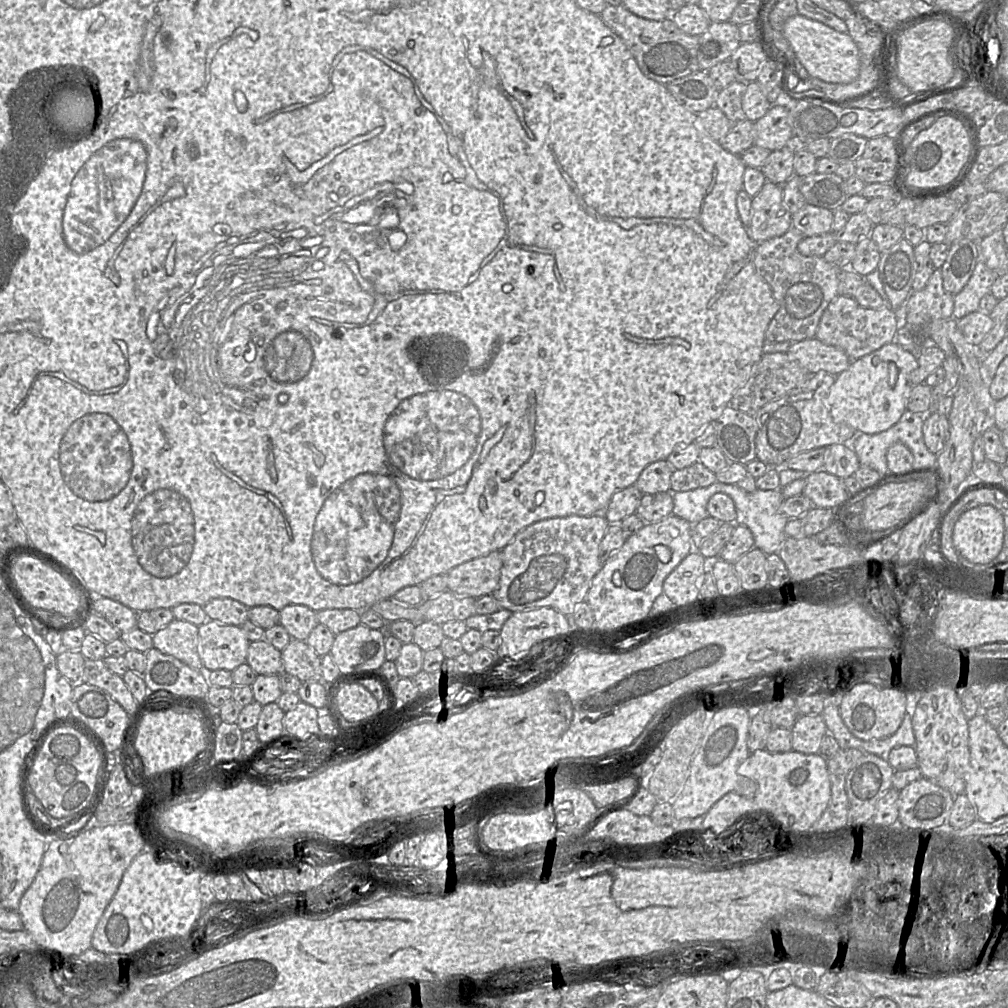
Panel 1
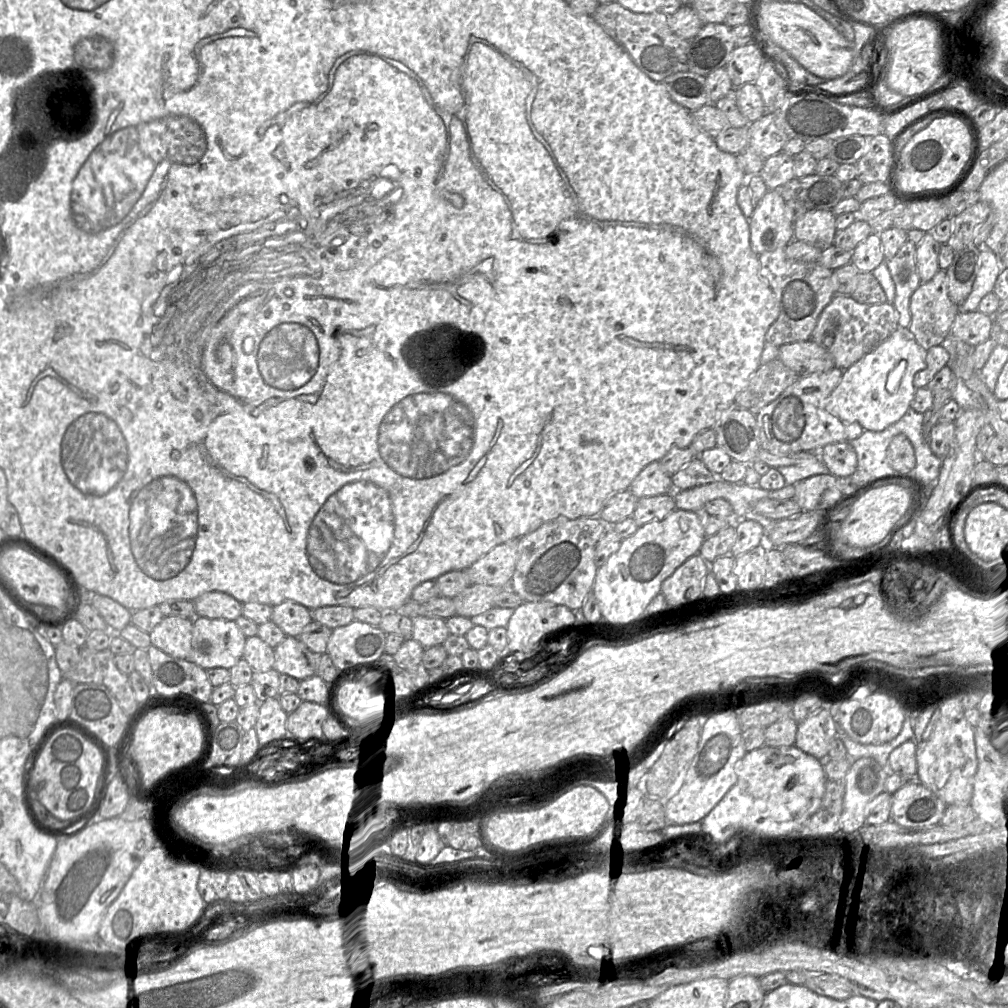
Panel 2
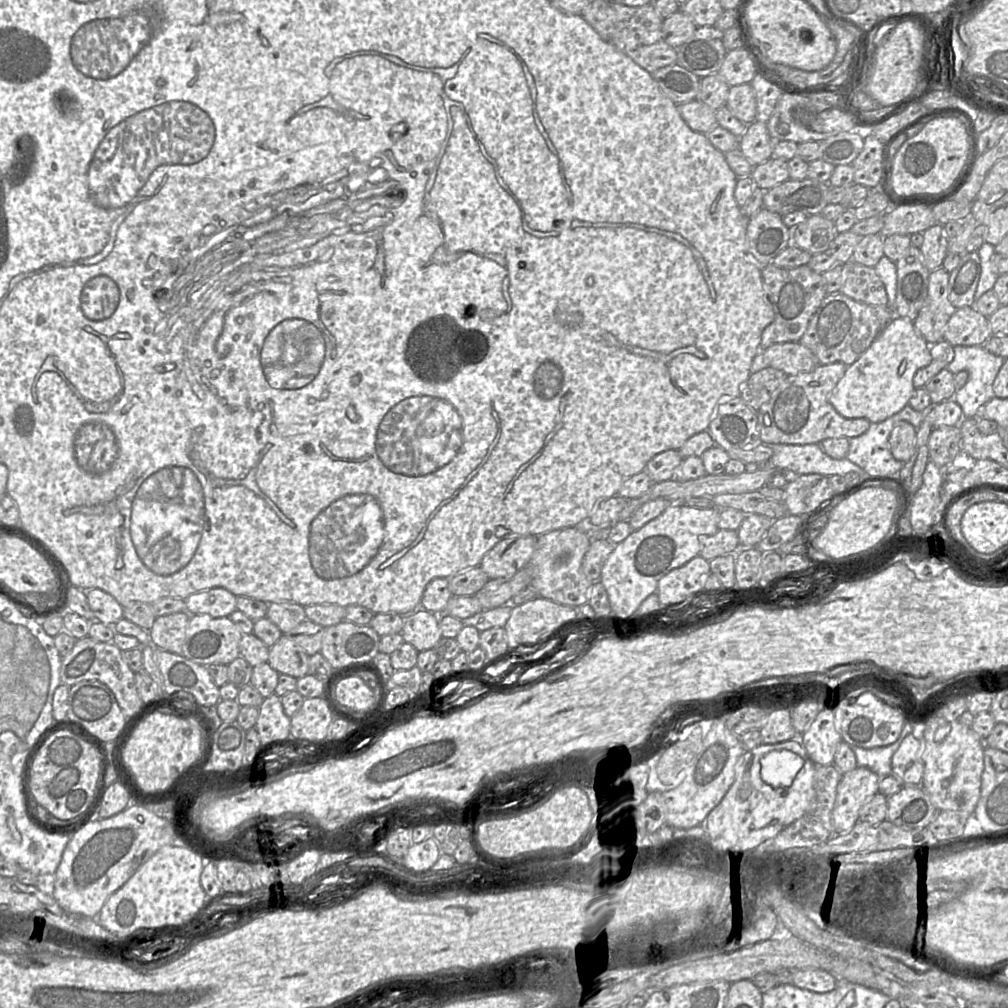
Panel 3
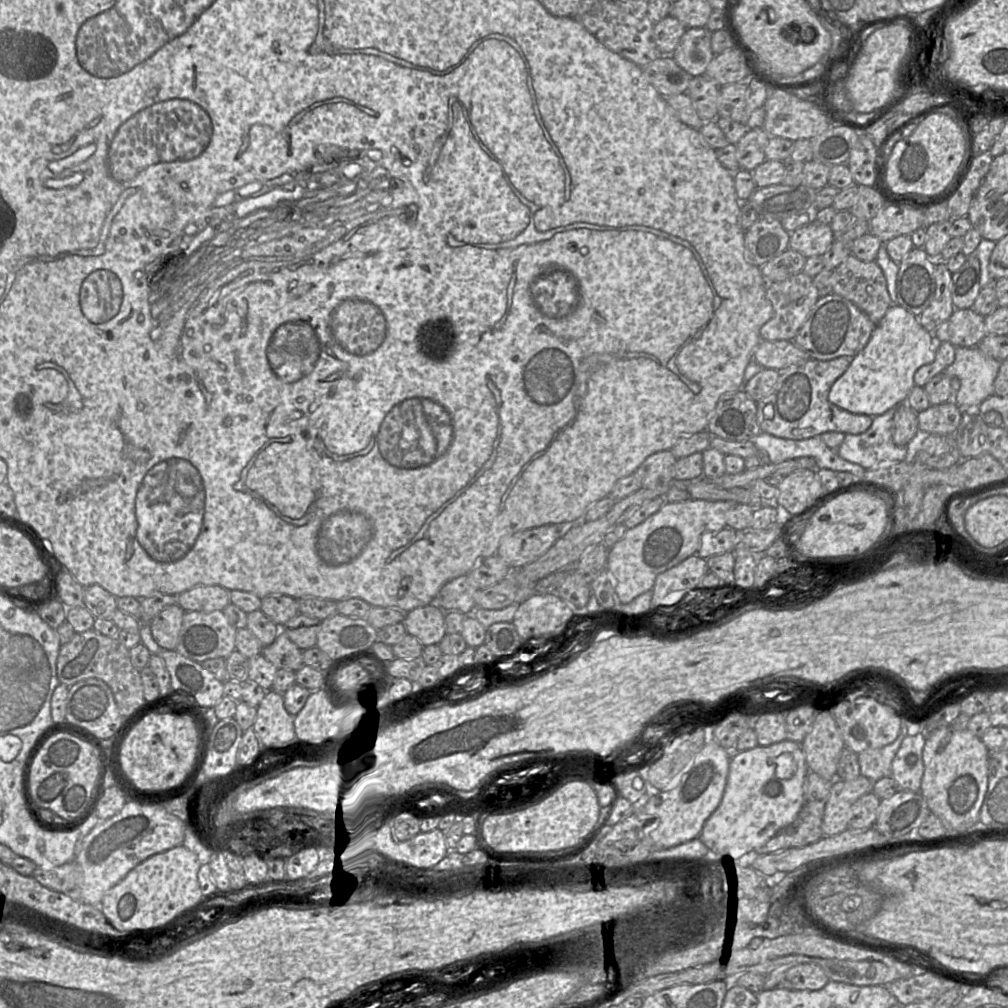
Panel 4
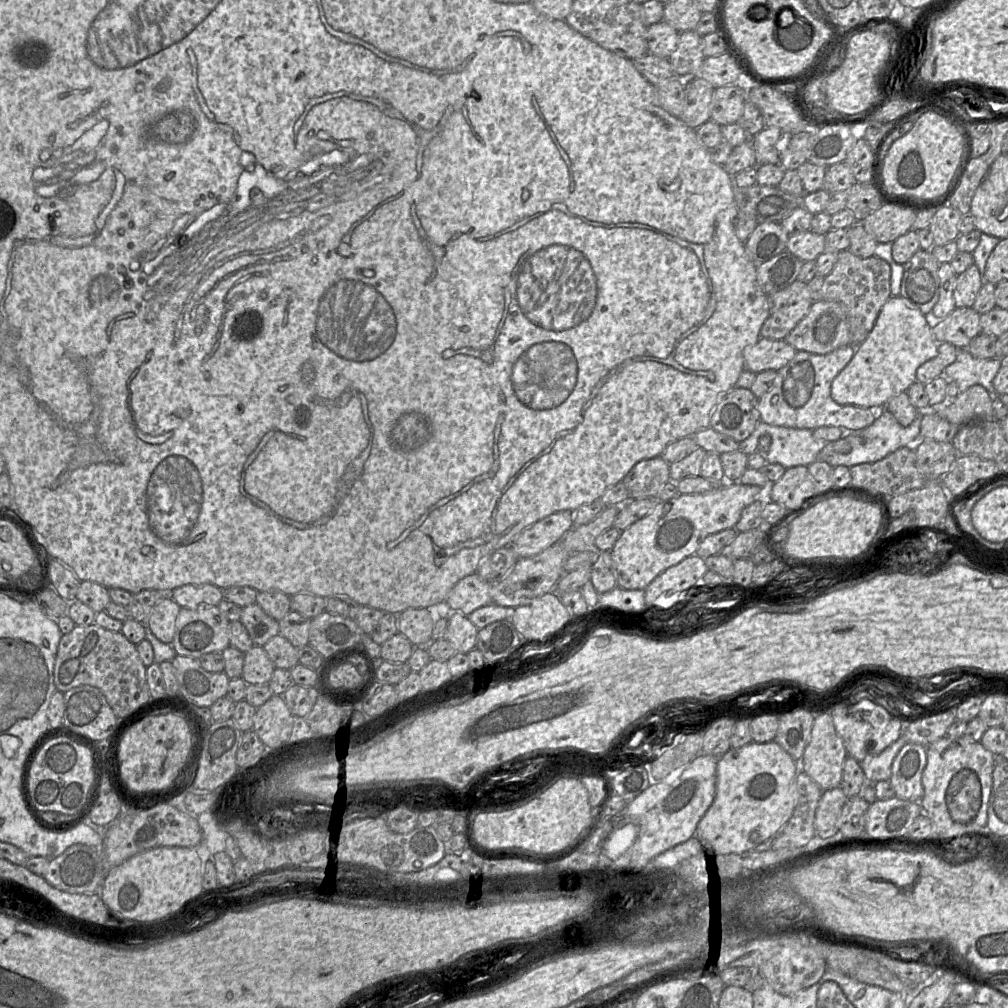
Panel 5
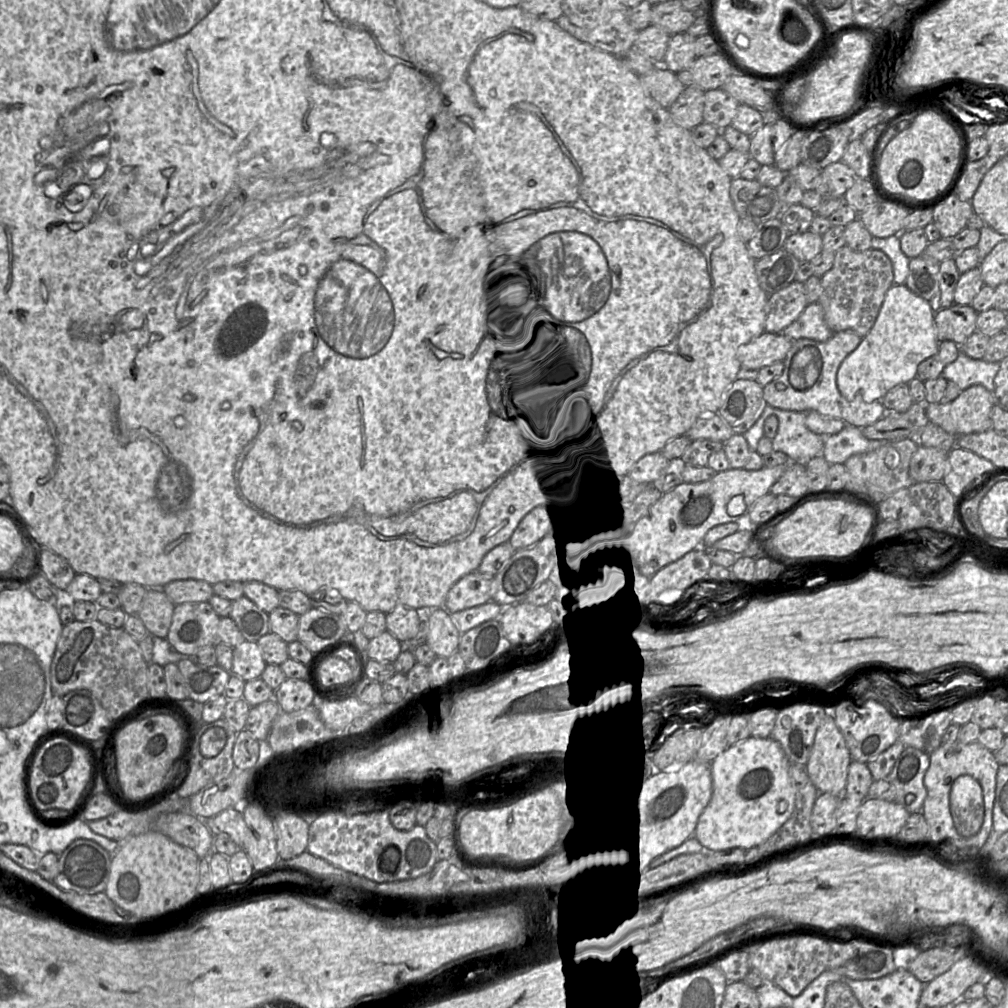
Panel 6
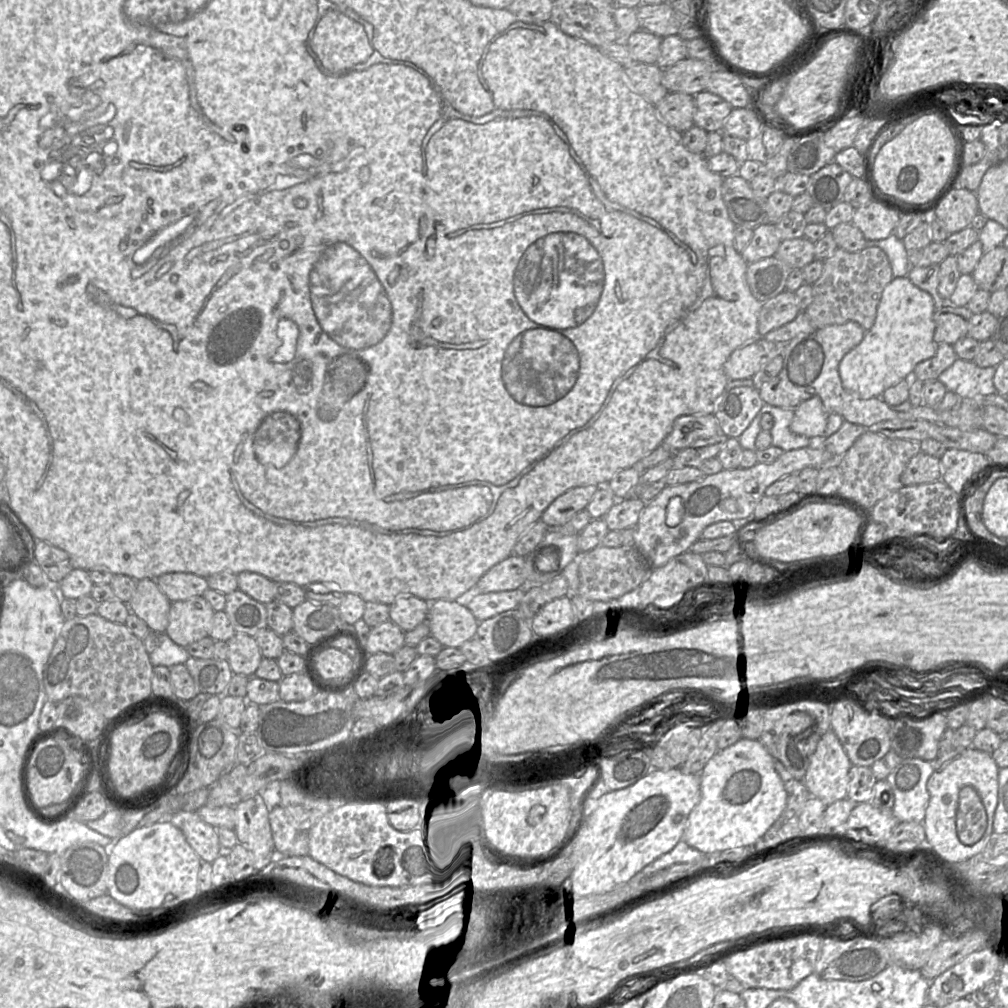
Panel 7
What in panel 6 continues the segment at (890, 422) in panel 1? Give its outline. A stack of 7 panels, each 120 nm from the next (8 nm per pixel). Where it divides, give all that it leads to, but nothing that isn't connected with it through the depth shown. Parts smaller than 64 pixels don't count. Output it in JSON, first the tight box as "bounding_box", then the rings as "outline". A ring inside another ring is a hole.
{"bounding_box":[836,284,938,401],"outline":[[[893,284],[885,294],[873,326],[838,368],[836,384],[840,394],[848,401],[882,401],[892,388],[899,384],[908,384],[914,379],[919,364],[938,352],[934,313],[929,303],[913,294],[905,284]]]}

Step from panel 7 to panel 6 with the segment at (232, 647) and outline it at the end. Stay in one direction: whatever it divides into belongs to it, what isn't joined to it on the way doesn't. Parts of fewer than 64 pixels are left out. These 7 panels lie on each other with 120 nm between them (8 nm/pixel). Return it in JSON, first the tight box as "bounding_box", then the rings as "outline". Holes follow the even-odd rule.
{"bounding_box":[231,640,266,681],"outline":[[[245,640],[233,648],[231,673],[243,681],[260,678],[265,667],[266,662],[257,642]]]}

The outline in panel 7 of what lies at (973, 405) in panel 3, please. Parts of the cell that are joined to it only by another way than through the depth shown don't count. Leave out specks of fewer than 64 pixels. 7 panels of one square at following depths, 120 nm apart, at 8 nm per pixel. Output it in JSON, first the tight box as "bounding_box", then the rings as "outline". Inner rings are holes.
{"bounding_box":[939,358,996,398],"outline":[[[957,358],[954,363],[944,370],[939,380],[948,391],[959,398],[983,398],[996,393],[993,377],[996,367],[981,368],[973,361]]]}

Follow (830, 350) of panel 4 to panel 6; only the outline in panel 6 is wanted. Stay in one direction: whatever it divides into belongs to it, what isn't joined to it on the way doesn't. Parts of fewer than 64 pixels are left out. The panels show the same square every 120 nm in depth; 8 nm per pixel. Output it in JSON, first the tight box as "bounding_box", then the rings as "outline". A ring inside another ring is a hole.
{"bounding_box":[781,302,833,342],"outline":[[[818,302],[808,304],[800,316],[781,333],[791,341],[811,339],[817,342],[825,342],[833,334],[824,320],[823,308]]]}

